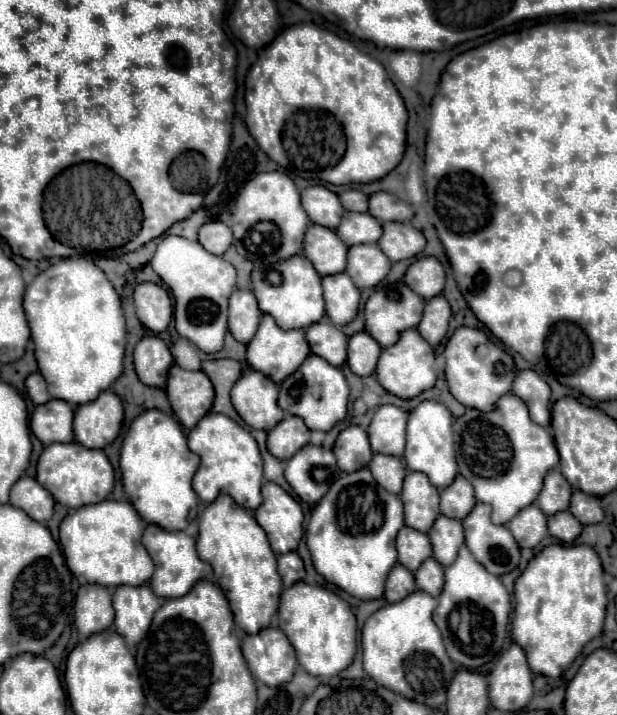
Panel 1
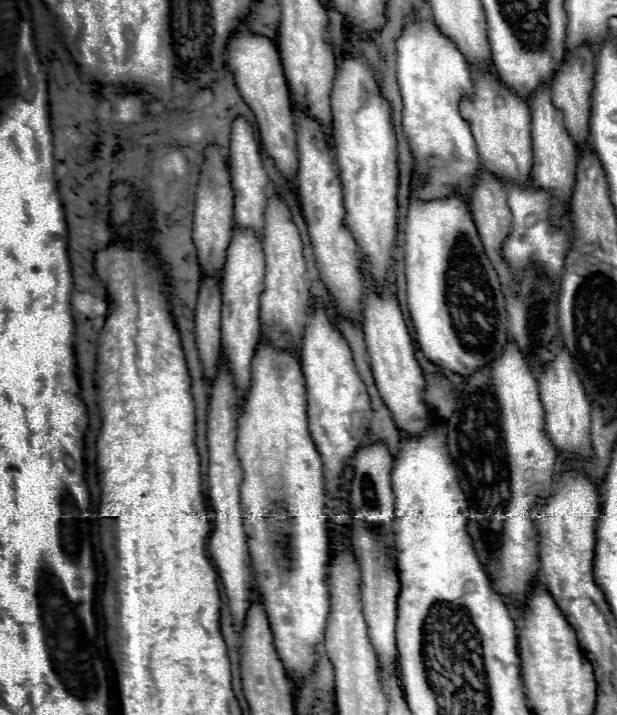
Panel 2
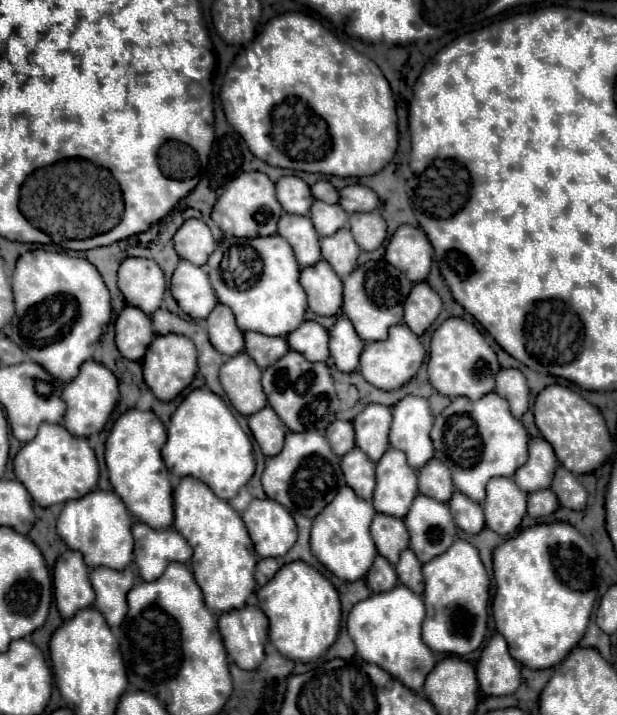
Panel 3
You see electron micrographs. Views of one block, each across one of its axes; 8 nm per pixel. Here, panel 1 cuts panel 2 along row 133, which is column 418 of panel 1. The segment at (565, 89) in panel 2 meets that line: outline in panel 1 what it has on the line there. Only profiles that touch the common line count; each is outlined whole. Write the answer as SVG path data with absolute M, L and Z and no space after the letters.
M428 558L414 572L414 578L416 578L416 586L420 590L424 590L430 596L438 598L440 596L440 590L444 586L444 566L440 566L434 558Z

